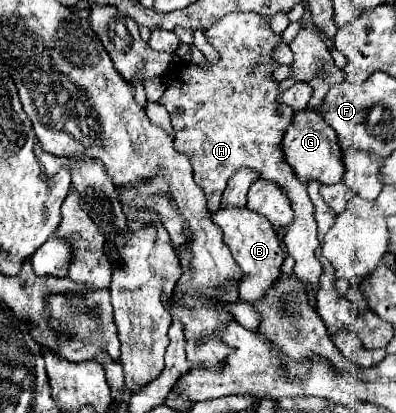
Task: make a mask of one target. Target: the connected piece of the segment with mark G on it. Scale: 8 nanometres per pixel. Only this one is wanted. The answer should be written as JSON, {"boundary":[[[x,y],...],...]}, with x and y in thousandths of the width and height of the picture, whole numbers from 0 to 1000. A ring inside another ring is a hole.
{"boundary":[[[758,269],[742,278],[737,303],[727,308],[717,337],[712,337],[712,366],[727,385],[727,400],[747,419],[747,429],[763,443],[778,438],[808,438],[813,448],[843,448],[864,438],[864,366],[854,351],[854,332],[833,303],[818,298],[803,269]]]}

